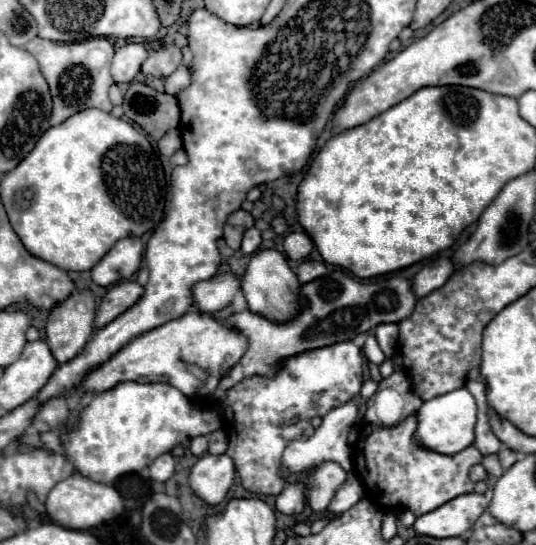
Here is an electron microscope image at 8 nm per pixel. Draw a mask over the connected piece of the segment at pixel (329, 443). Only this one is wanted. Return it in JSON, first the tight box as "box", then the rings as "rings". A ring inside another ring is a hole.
{"box":[283,396,359,474],"rings":[[[355,396],[347,404],[341,404],[341,406],[333,408],[323,418],[321,426],[315,430],[315,434],[311,438],[295,440],[295,442],[291,442],[285,448],[285,454],[283,454],[283,474],[301,472],[301,470],[313,472],[315,466],[319,466],[323,460],[339,460],[341,466],[353,466],[351,450],[349,450],[349,444],[347,444],[347,436],[349,436],[349,430],[357,424],[357,416],[359,416],[359,396]]]}

